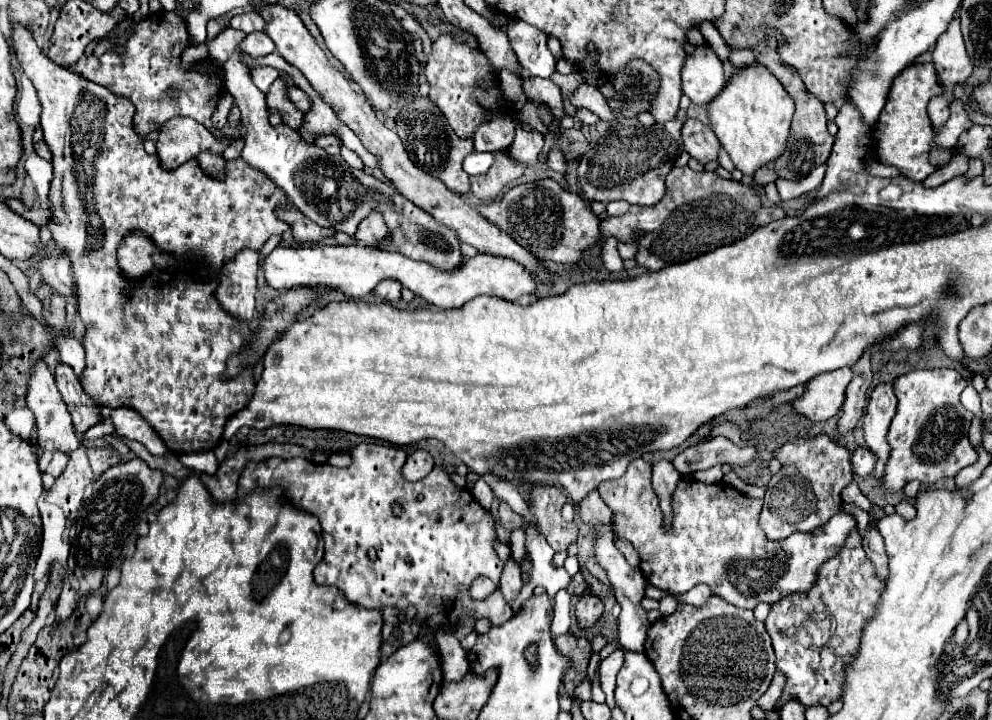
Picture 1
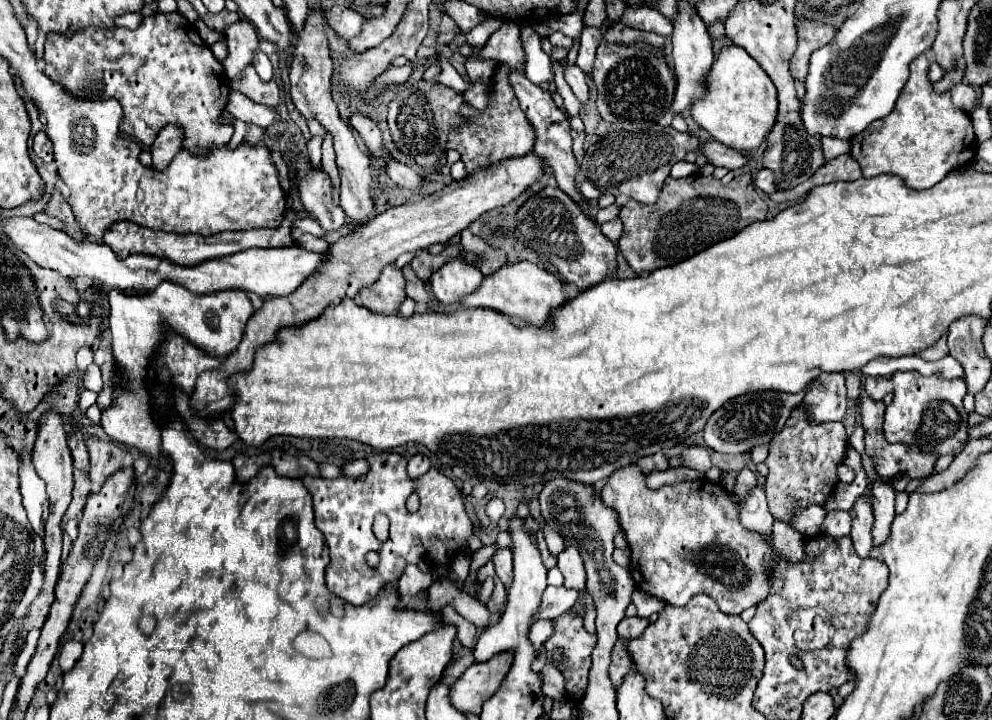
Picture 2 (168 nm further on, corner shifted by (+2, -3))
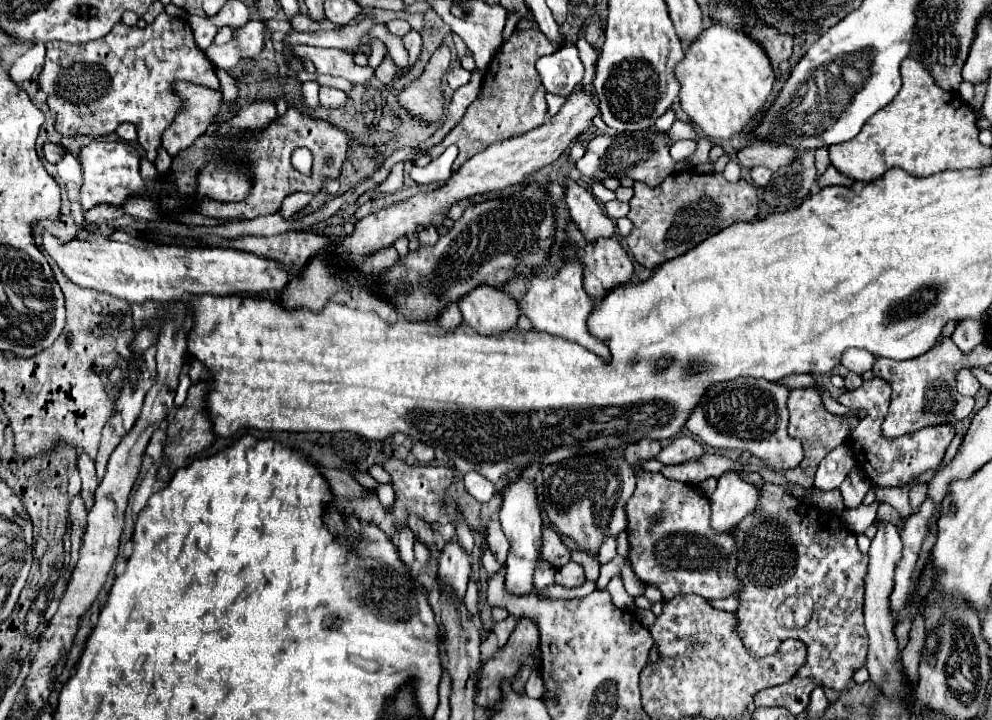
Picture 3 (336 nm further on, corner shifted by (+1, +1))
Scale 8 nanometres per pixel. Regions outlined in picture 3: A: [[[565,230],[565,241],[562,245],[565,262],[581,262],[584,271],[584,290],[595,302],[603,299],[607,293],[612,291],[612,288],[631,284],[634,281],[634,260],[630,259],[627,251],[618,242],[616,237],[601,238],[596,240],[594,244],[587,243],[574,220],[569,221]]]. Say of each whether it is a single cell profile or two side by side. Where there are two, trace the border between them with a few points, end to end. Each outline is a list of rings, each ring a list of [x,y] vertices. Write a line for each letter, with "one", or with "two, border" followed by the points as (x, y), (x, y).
A: one

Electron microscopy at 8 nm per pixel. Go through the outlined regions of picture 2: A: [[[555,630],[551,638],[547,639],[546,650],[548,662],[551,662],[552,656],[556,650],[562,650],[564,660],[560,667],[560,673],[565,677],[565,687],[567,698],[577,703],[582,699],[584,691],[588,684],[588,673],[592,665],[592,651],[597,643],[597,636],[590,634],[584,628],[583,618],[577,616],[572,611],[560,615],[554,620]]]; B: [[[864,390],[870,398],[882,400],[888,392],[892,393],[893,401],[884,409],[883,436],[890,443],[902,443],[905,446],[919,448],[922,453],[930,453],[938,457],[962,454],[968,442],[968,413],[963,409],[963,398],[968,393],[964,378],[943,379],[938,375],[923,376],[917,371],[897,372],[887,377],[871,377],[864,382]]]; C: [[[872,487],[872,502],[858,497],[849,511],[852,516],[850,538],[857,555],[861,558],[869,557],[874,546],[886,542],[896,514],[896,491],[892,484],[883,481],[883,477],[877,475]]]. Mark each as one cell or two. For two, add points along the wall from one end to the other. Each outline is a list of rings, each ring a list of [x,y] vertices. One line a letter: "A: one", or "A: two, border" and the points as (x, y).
A: one
B: one
C: two, border (870, 503), (871, 513), (874, 516), (871, 527), (871, 542), (874, 545)

